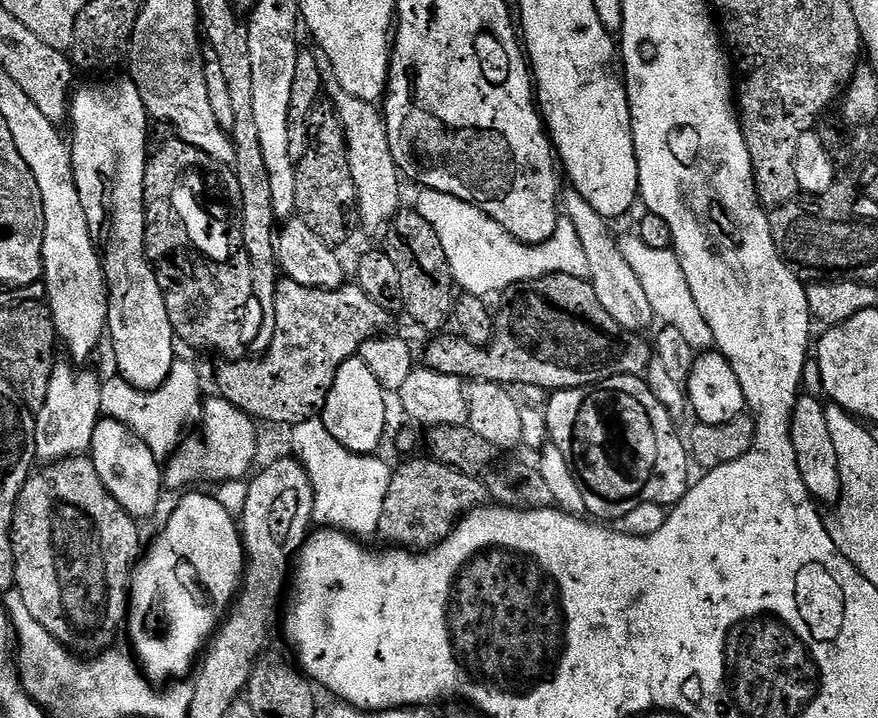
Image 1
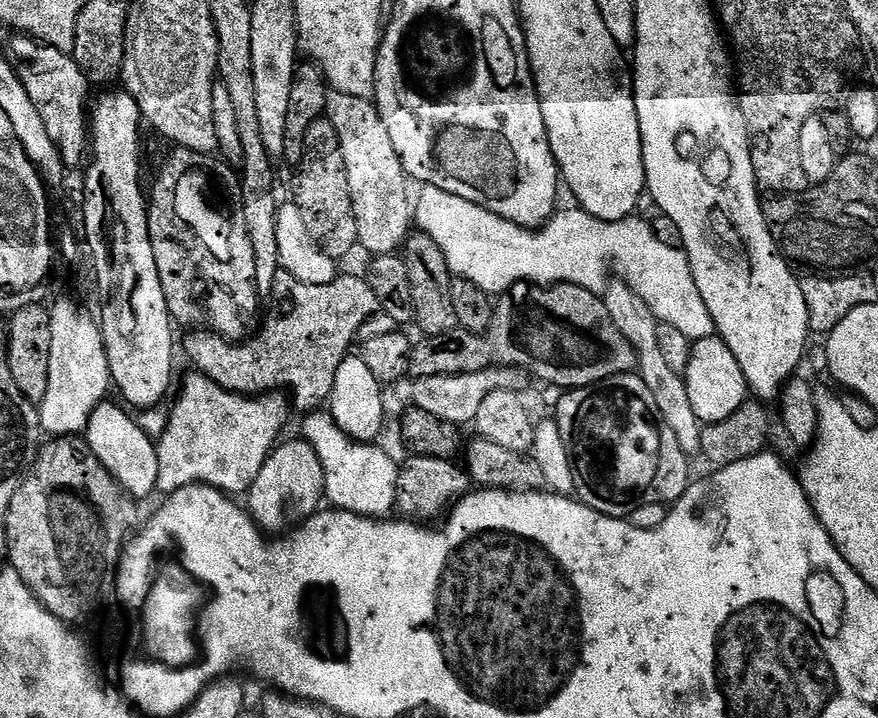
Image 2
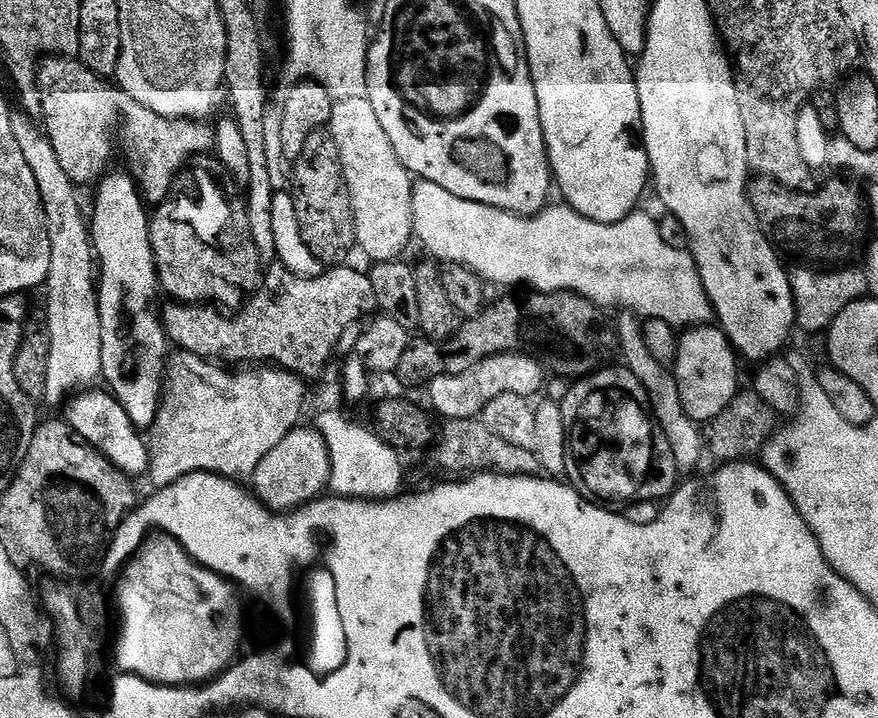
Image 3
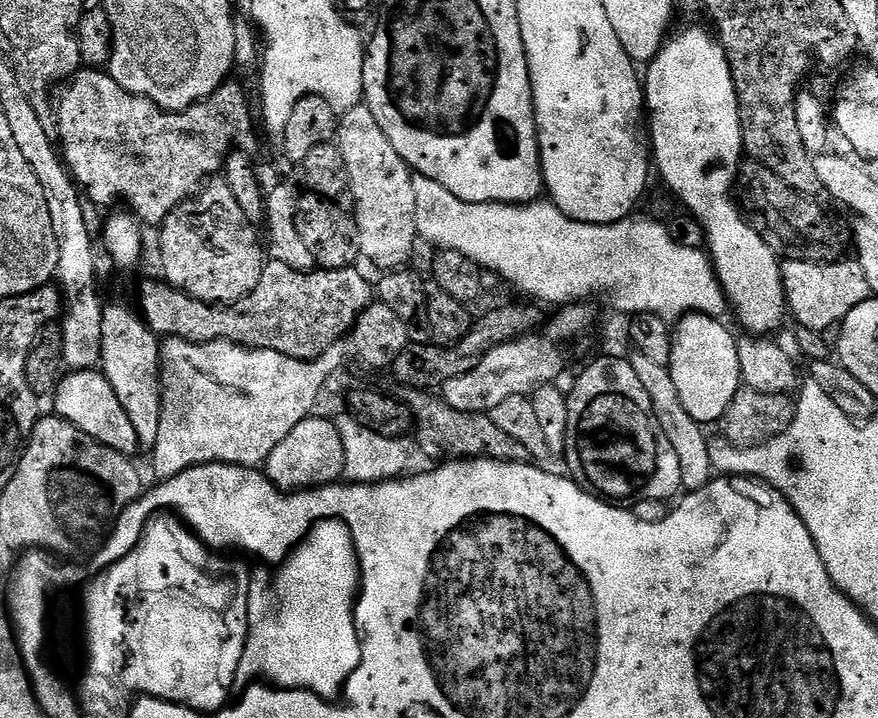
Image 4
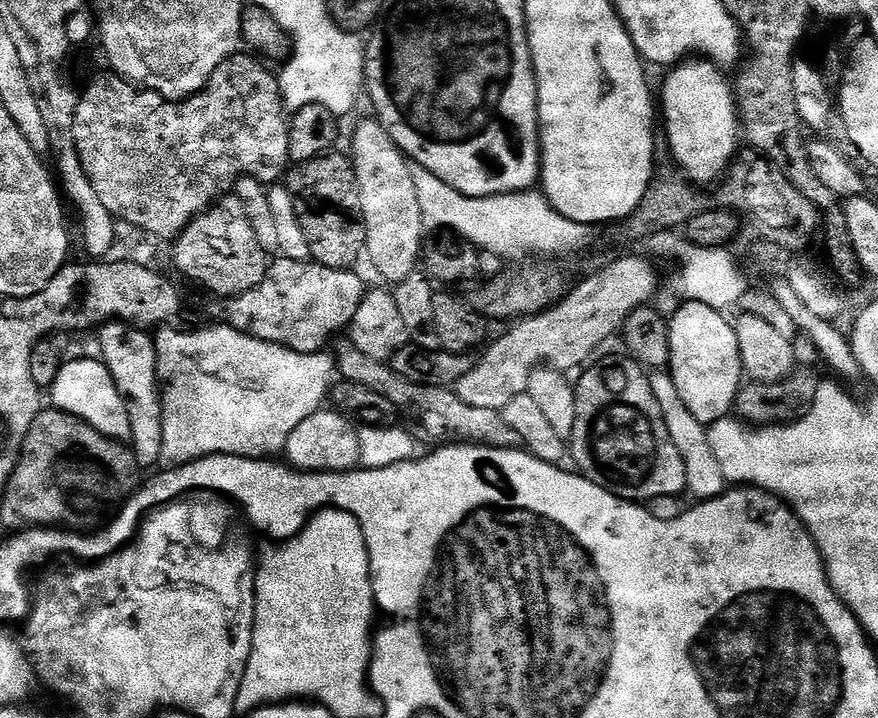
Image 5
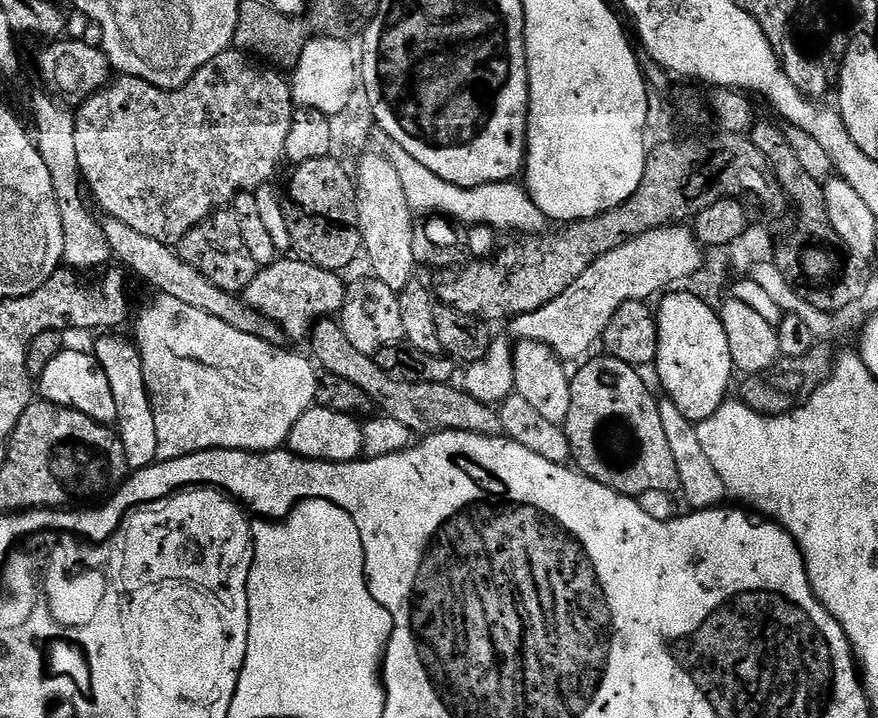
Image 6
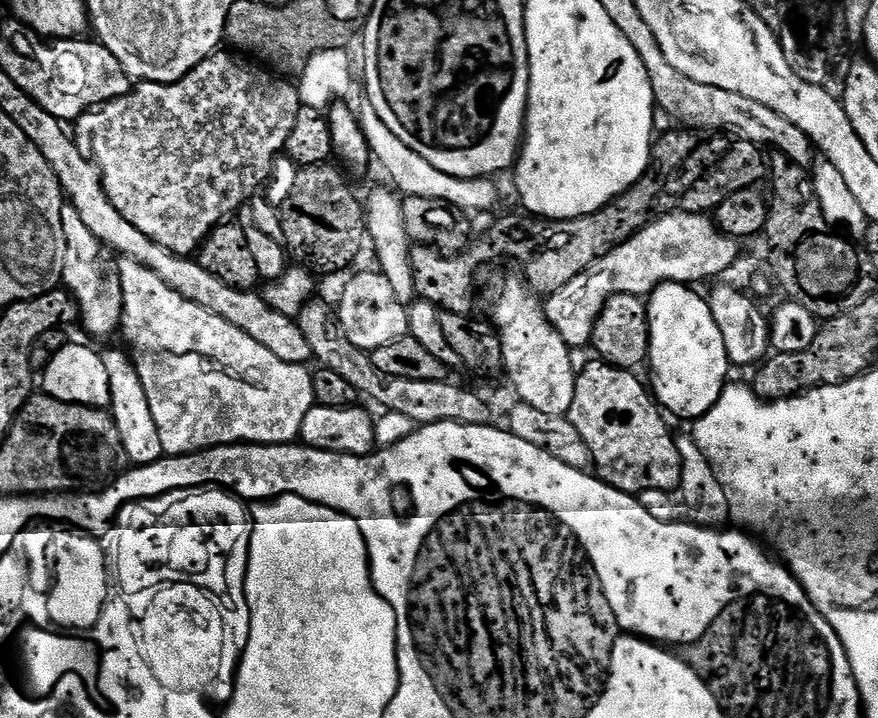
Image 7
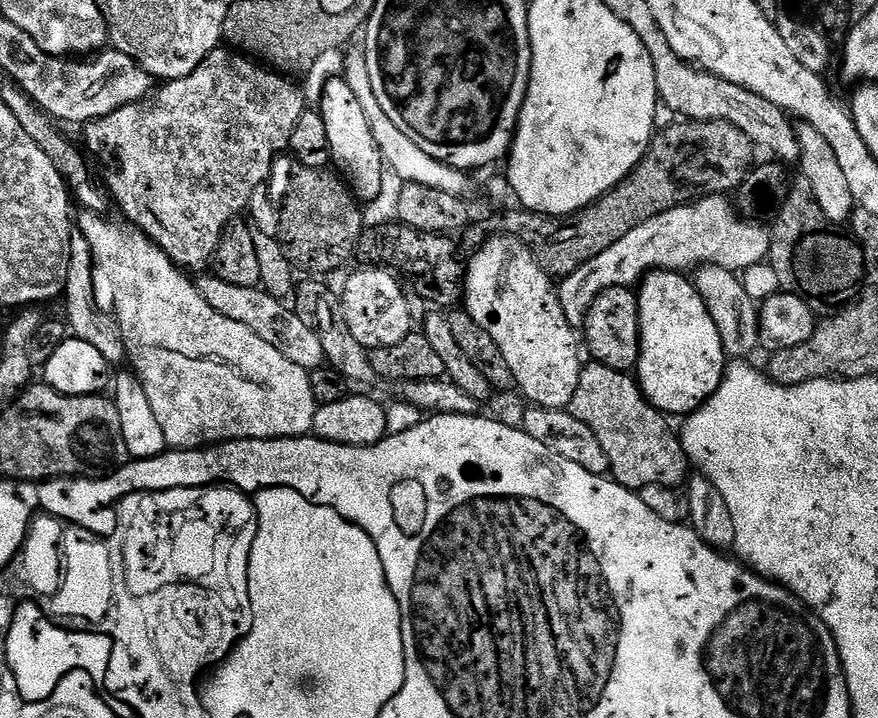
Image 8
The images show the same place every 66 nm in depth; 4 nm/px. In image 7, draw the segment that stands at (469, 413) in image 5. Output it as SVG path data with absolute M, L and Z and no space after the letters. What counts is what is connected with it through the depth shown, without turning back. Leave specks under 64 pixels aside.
M313 298L298 317L302 334L310 342L310 348L317 365L334 370L334 374L342 374L350 386L354 386L361 397L369 396L381 409L406 414L413 425L423 426L437 424L438 422L458 422L478 426L479 424L492 424L492 412L488 404L476 392L468 388L459 388L448 380L438 382L410 382L410 378L388 378L374 366L371 355L363 352L340 328L337 313L324 300Z

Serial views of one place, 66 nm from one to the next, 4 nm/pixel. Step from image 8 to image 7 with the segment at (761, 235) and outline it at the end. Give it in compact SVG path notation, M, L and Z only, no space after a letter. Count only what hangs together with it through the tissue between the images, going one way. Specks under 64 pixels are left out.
M677 210L669 216L659 216L638 230L622 246L598 258L574 282L566 282L562 290L547 297L543 305L549 324L573 350L587 345L592 338L595 320L612 295L626 294L647 297L662 283L699 285L699 280L720 276L740 256L741 246L735 239L717 228L711 215L691 210Z

